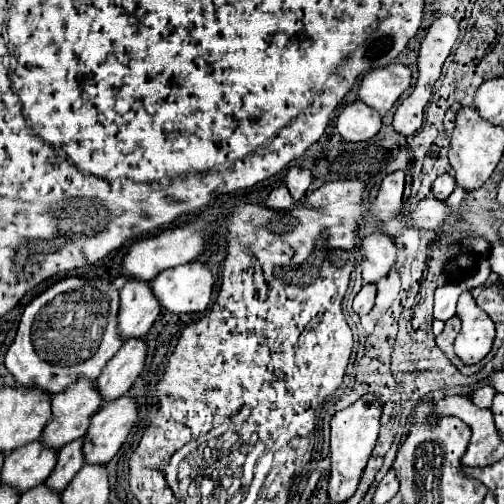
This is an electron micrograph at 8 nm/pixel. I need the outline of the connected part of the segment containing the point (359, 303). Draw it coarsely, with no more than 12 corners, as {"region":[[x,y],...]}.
{"region":[[366,283],[354,297],[360,317],[374,307],[376,285]]}

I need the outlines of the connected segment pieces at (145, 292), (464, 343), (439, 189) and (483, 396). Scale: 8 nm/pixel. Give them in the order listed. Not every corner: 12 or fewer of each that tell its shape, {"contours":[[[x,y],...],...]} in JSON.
{"contours":[[[150,283],[120,289],[118,335],[142,339],[160,313]],[[470,291],[458,299],[462,329],[454,349],[464,363],[488,355],[494,323]],[[448,173],[434,181],[436,199],[444,201],[456,187]],[[482,385],[476,389],[472,403],[488,409],[492,397],[494,387]]]}

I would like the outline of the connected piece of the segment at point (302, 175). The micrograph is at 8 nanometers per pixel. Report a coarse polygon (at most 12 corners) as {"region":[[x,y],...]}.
{"region":[[292,167],[284,183],[298,201],[306,195],[312,173]]}

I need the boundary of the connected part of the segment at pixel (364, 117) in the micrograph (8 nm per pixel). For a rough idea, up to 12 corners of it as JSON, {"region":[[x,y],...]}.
{"region":[[354,101],[336,127],[344,141],[368,141],[380,131],[380,115]]}

